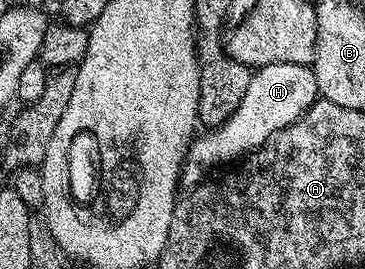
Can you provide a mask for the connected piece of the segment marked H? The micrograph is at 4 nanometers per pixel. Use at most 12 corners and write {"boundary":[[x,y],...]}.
{"boundary":[[311,66],[252,73],[237,112],[192,141],[198,186],[289,128],[320,92]]}

